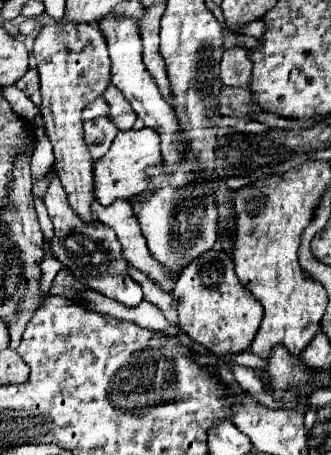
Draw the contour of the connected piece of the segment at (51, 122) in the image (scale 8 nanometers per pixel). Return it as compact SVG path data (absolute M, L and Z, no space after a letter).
M53 20L39 28L33 44L37 72L41 76L41 114L47 136L53 144L55 170L67 192L69 204L85 224L99 222L91 212L93 204L93 160L83 142L81 110L99 98L111 80L111 62L105 38L97 24L69 24L69 20Z

